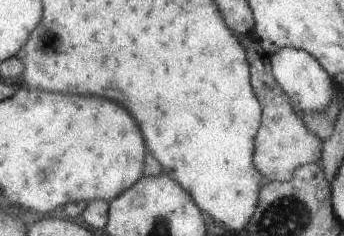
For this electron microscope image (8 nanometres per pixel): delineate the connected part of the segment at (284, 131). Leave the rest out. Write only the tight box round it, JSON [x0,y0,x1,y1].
[241,34,324,182]

